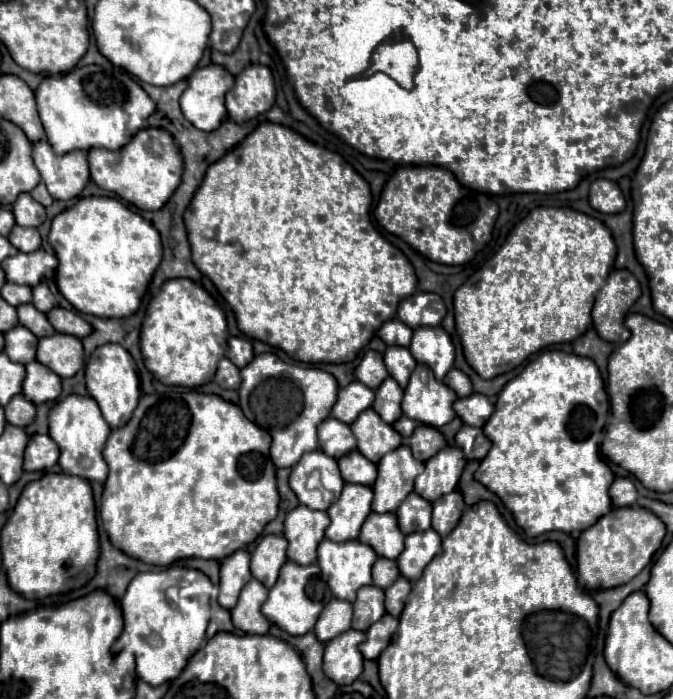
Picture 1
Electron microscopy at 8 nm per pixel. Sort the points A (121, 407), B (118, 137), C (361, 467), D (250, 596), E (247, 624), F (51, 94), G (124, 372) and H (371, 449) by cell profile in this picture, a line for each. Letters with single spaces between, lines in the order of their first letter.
A G
B F
C
D E
H

